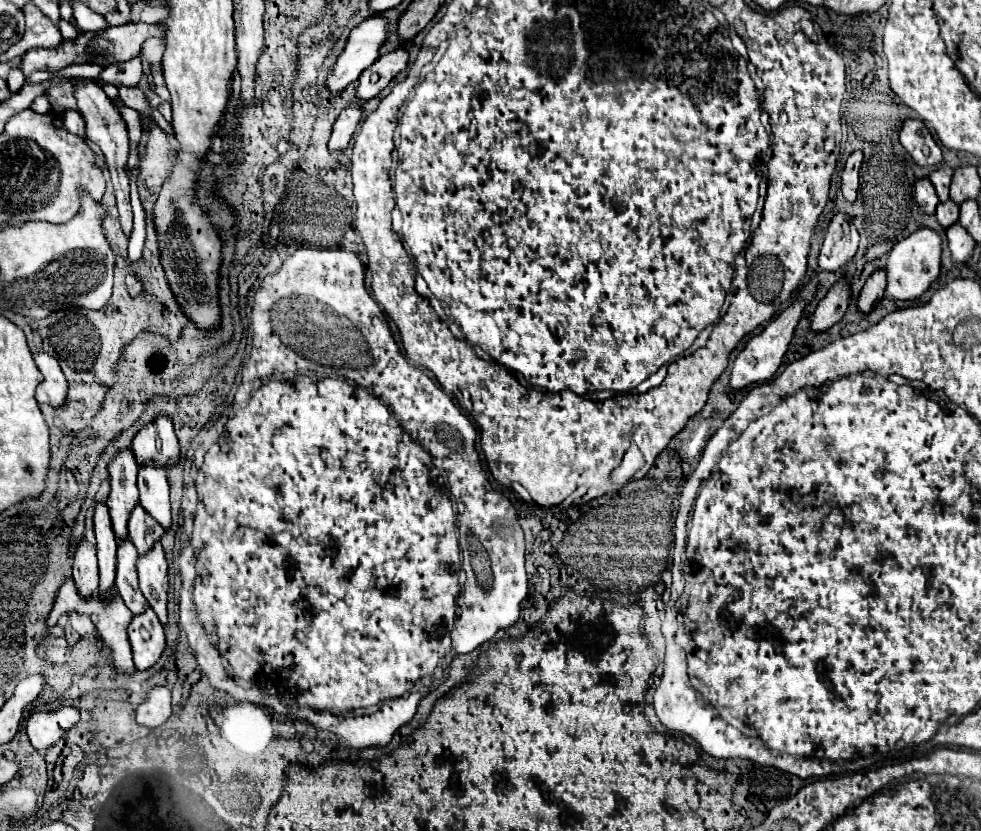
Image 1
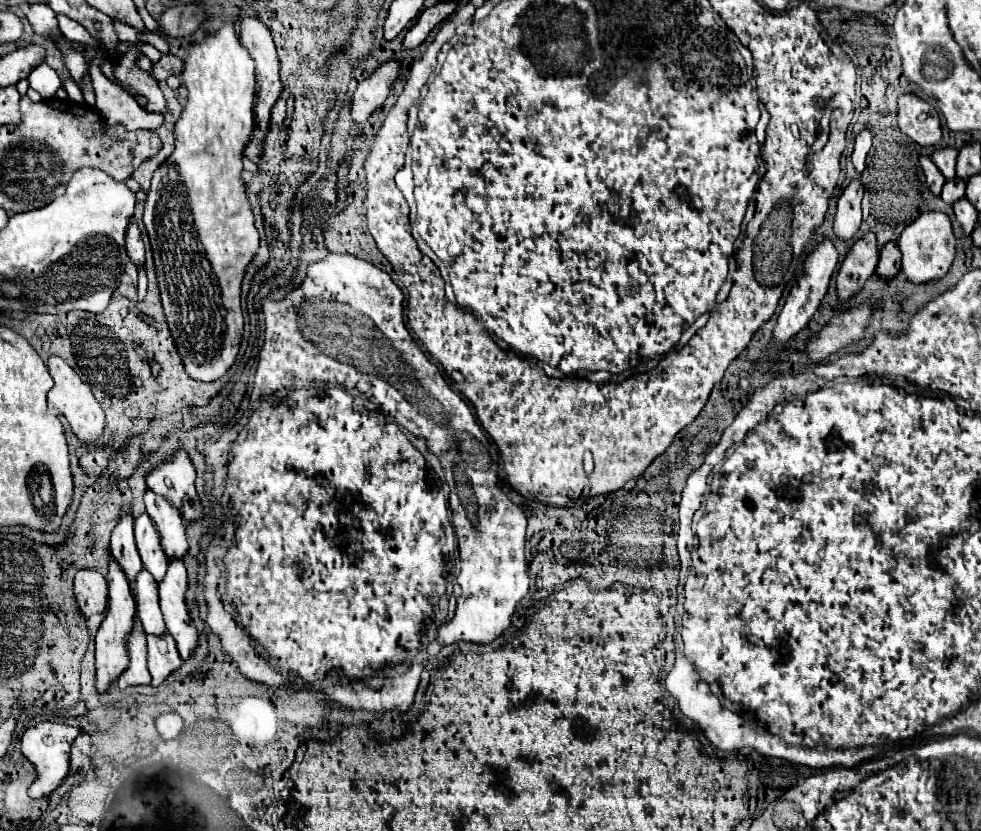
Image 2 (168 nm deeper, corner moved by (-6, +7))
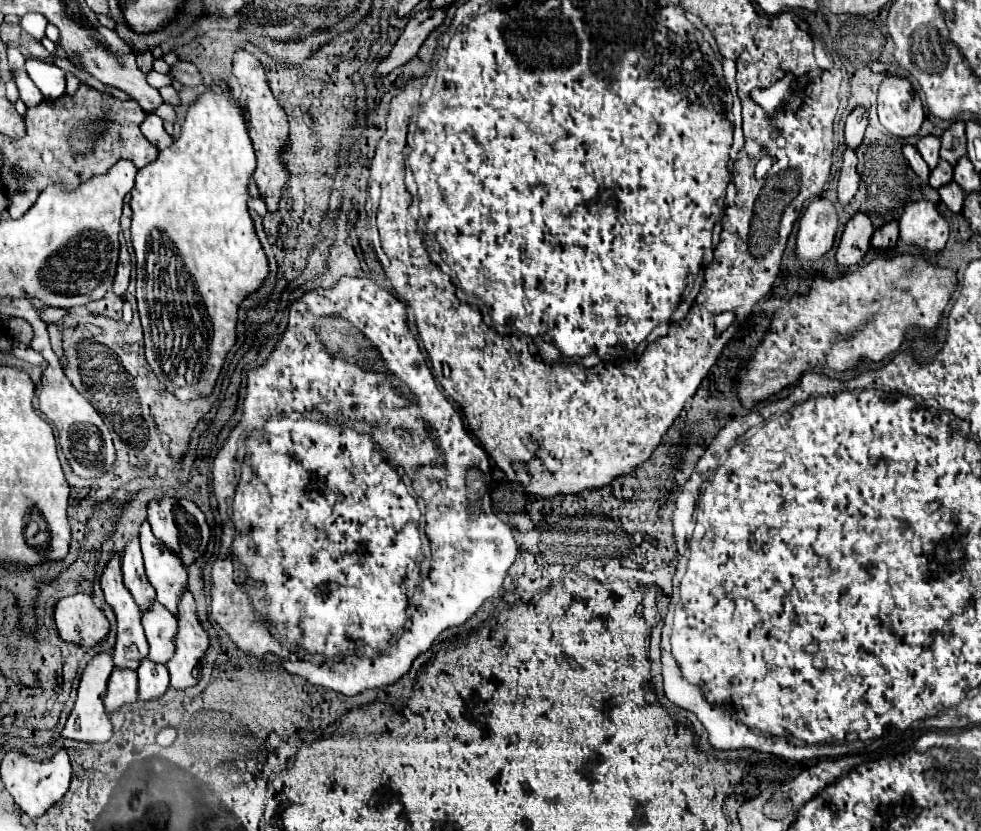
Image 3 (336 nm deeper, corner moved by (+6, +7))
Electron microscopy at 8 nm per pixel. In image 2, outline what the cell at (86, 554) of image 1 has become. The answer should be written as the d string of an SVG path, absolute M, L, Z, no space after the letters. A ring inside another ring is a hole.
M80 569L74 579L74 593L86 617L106 609L106 579L98 569Z

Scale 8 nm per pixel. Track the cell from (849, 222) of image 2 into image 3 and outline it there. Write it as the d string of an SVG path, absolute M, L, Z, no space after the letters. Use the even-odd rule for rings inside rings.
M846 149L844 151L844 163L842 163L842 171L840 171L840 181L838 181L838 201L842 205L850 203L854 193L858 191L858 173L856 173L856 151L854 149Z

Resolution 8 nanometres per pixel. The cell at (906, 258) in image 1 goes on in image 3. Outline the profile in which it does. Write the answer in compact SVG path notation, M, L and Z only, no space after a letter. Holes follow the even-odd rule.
M912 201L900 217L900 239L928 249L942 249L948 239L948 221L932 201Z

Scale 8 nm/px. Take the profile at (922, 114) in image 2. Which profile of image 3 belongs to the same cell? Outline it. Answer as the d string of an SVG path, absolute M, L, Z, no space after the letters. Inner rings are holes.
M886 77L878 89L880 123L896 137L918 135L924 121L924 107L904 77Z

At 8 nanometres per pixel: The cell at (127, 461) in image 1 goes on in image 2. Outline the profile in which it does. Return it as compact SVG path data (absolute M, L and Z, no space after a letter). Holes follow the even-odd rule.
M122 507L122 513L118 517L118 525L112 531L112 539L110 539L110 553L114 555L114 559L118 559L118 563L122 565L124 573L130 577L130 581L134 579L134 573L138 573L138 569L142 569L142 559L138 557L138 549L134 543L134 517L132 517L132 509L130 507Z

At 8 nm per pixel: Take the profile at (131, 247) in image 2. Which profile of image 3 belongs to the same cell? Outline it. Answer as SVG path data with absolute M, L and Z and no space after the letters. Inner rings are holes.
M122 245L120 249L120 261L118 261L118 271L116 271L116 277L114 277L114 295L116 297L124 297L126 289L128 289L128 283L130 283L130 253L126 249L126 245Z

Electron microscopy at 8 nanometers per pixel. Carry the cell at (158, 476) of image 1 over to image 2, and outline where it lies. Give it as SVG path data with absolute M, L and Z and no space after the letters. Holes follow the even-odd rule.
M150 489L144 493L144 503L146 503L146 513L158 525L164 553L168 553L168 557L184 557L188 551L188 543L186 543L184 519L180 517L180 511L174 505L170 505L166 497Z

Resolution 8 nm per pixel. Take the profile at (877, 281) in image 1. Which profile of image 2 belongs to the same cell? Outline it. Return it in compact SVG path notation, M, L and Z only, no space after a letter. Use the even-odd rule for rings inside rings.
M888 243L882 251L880 251L880 261L876 267L876 275L882 279L888 277L896 277L900 273L900 253L896 243Z

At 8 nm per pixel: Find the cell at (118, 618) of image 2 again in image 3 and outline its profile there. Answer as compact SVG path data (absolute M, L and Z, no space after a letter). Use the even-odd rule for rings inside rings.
M98 655L98 657L92 659L92 663L86 667L86 671L82 675L74 711L70 713L60 737L74 739L74 741L80 741L80 743L106 743L106 741L110 741L112 725L110 725L106 711L102 709L102 697L106 693L106 681L108 681L112 669L114 669L114 663L112 663L110 655Z

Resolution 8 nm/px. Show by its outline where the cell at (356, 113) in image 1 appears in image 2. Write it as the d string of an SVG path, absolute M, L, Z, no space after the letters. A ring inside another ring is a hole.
M388 61L380 65L374 75L358 83L352 97L352 107L350 107L350 115L356 125L368 121L368 117L386 101L390 93L390 85L396 79L398 71L400 71L400 63Z

